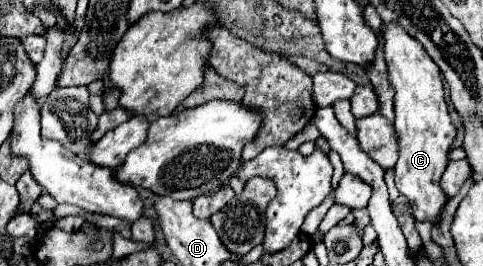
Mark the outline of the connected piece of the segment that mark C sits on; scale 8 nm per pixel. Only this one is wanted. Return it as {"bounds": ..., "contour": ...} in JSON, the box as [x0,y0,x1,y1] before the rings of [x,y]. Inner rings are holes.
{"bounds":[384,27,456,225],"contour":[[[384,27],[384,59],[394,87],[394,129],[400,135],[400,159],[394,167],[396,187],[412,205],[416,221],[430,221],[438,225],[440,213],[448,203],[440,187],[442,173],[450,161],[450,151],[456,139],[456,127],[450,121],[448,105],[444,101],[444,87],[438,65],[422,51],[416,39],[410,39],[402,27]]]}

